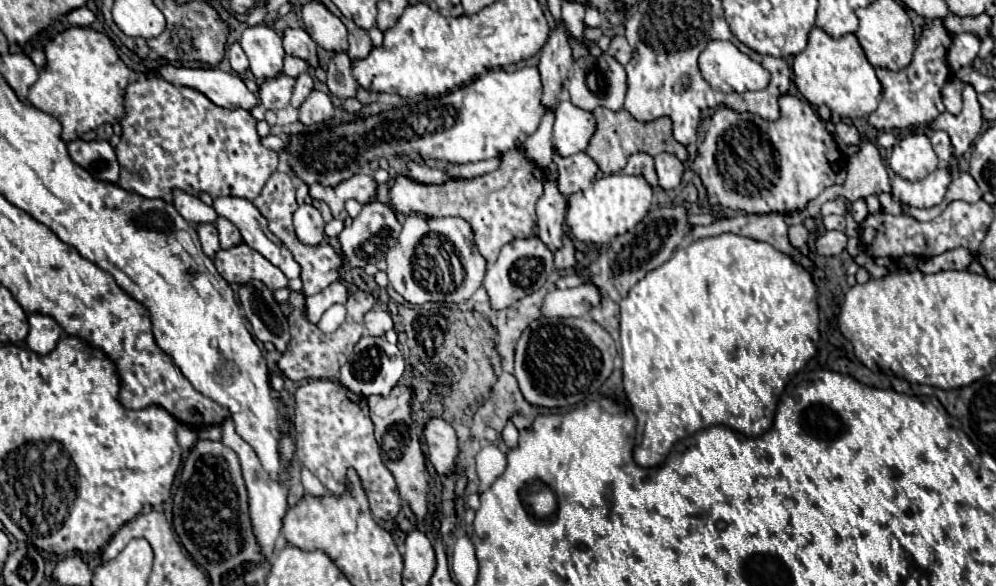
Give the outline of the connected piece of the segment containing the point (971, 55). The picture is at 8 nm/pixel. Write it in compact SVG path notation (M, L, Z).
M960 33L954 37L952 47L948 51L948 65L956 73L960 67L972 63L980 49L980 37L974 33Z

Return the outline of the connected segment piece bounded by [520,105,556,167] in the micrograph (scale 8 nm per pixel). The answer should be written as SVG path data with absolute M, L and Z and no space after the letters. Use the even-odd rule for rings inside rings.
M550 107L546 111L546 115L542 117L542 123L538 127L538 131L534 135L528 137L528 141L520 147L526 157L530 157L536 165L540 167L548 167L552 163L552 125L554 125L554 107Z

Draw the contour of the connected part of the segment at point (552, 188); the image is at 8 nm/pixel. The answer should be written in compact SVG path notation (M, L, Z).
M554 181L544 183L544 195L536 203L538 217L538 237L554 253L562 249L564 237L564 215L566 215L566 197L558 191Z

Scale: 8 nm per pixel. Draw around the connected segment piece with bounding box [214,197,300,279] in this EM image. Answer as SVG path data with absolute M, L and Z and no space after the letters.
M216 197L214 209L218 215L232 221L242 233L244 241L264 255L272 265L276 265L286 277L294 279L300 275L300 267L296 265L290 249L268 229L268 219L252 201L240 197Z

